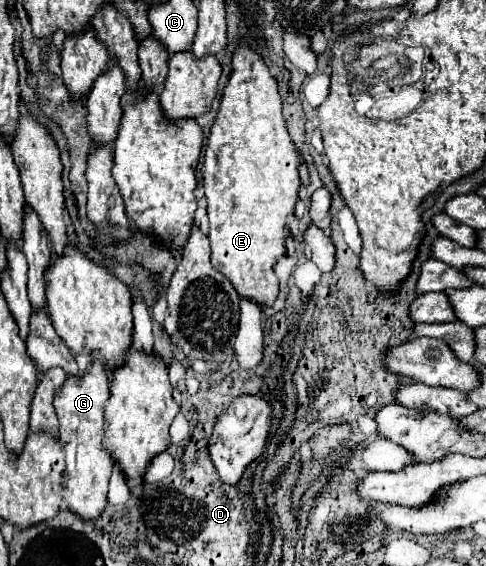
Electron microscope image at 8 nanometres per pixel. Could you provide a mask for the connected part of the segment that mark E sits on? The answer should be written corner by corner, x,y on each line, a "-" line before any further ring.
242,41
242,45
238,45
238,49
234,49
232,53
232,75
222,91
220,109
206,141
202,177
208,201
208,237
212,247
212,265
216,271
224,273
230,279
238,295
248,297
266,307
272,307
278,295
280,281
274,275
272,265
286,251
284,225
286,217
294,213
294,205
298,199
300,161
302,157
292,145
292,139
284,127
278,83
272,77
270,69
264,65
262,55

